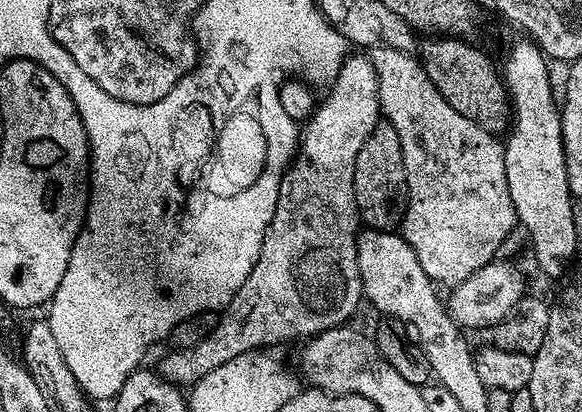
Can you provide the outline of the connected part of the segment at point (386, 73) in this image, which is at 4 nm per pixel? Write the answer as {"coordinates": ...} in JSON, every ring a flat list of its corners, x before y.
{"coordinates":[[377,47,372,50,371,60,379,79,377,98,384,120,395,127,395,135,399,135,403,147,409,201,405,204,405,218,400,223,399,232,411,251,415,251,419,267,427,271,434,283,446,287,458,285,500,254,497,252,501,244,508,239,513,225,515,229,518,224,511,191,507,191,504,144,494,134,471,123,471,119,463,119,463,115,459,115,459,111,455,111,455,107,451,107,451,103,447,103,429,82,422,62,412,52]]}

